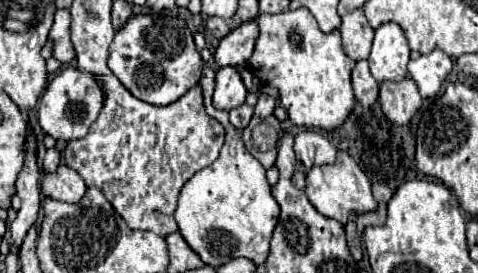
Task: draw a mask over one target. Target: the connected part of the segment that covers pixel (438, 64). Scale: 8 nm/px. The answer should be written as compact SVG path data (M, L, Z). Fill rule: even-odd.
M433 50L431 54L423 54L409 62L409 76L417 82L419 94L423 98L431 98L439 94L451 68L451 58L443 50Z

